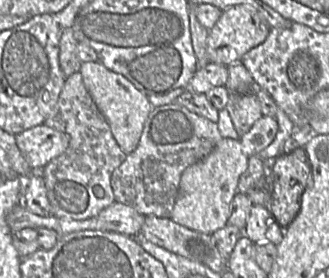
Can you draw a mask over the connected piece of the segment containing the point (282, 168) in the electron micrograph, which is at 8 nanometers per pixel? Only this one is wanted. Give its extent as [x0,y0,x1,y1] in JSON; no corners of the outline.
[270,147,310,228]

